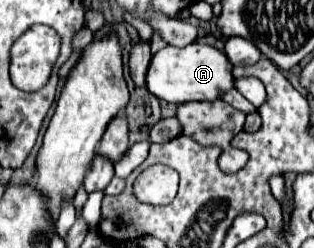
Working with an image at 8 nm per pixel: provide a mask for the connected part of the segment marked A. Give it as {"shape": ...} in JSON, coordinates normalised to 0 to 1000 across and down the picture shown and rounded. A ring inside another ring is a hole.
{"shape":[[[615,169],[608,185],[589,194],[525,185],[487,226],[468,290],[468,363],[494,379],[506,403],[551,419],[583,419],[615,403],[678,411],[742,355],[748,355],[748,315],[736,298],[736,250],[717,226],[717,210],[640,169]]]}

